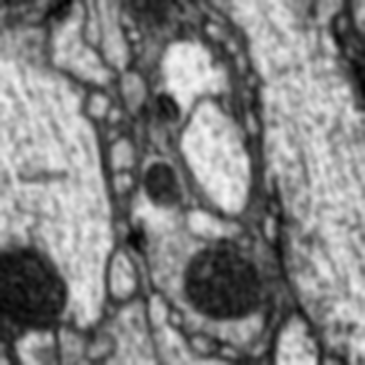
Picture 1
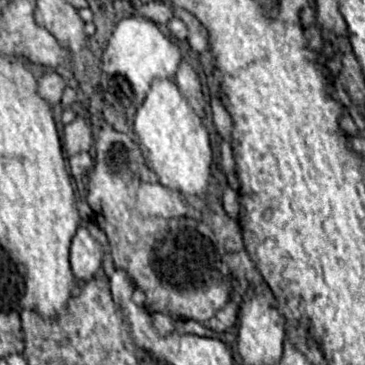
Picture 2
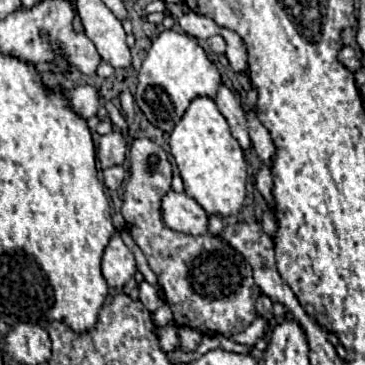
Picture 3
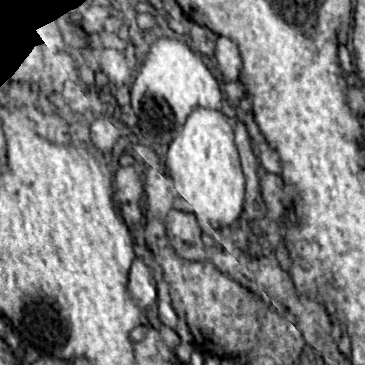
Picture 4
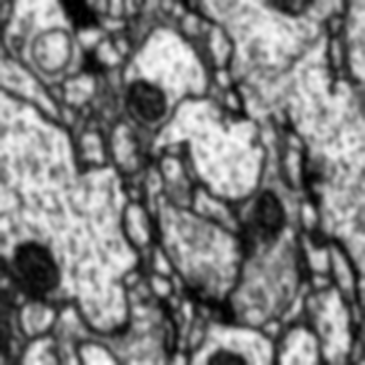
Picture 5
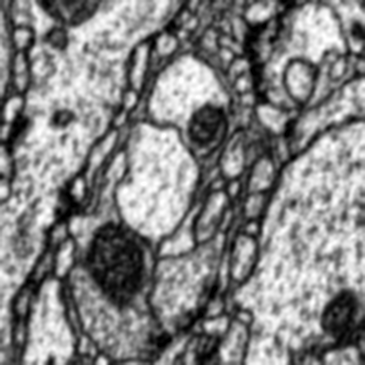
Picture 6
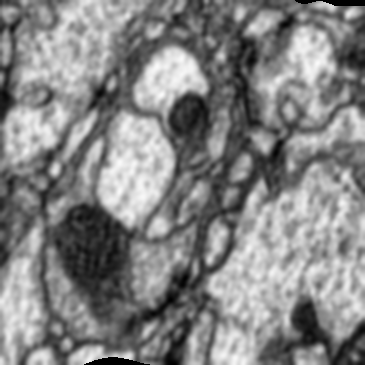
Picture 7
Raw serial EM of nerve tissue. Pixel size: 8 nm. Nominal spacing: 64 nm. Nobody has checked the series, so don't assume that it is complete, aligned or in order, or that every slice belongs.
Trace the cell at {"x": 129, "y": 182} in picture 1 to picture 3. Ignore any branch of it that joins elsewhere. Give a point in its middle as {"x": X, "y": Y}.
{"x": 113, "y": 176}

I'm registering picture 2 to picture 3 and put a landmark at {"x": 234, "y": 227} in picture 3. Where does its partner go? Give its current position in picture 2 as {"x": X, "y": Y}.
{"x": 201, "y": 212}

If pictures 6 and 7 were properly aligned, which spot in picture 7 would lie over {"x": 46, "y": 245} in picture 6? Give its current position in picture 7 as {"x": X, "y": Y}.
{"x": 20, "y": 222}

